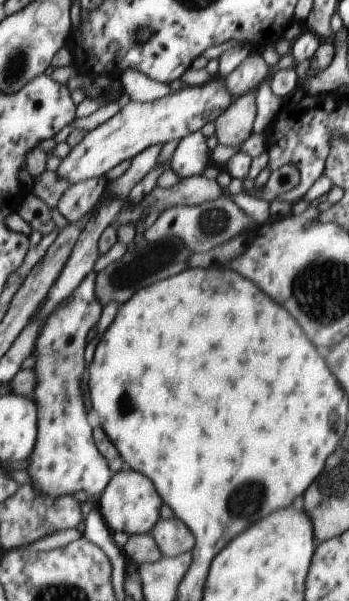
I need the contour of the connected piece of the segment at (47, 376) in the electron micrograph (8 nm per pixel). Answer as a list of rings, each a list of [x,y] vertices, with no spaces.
[[[94,270],[88,274],[88,278],[80,284],[80,288],[68,298],[64,304],[58,306],[58,310],[46,320],[42,326],[42,332],[36,340],[36,352],[38,352],[38,384],[36,394],[32,399],[38,407],[38,440],[34,446],[34,452],[30,456],[30,464],[26,468],[30,484],[42,494],[42,496],[74,496],[76,492],[86,492],[89,498],[99,499],[113,480],[113,469],[110,468],[109,461],[102,452],[98,450],[98,445],[94,440],[94,433],[90,422],[88,422],[88,411],[84,406],[82,398],[82,376],[86,372],[86,360],[84,360],[84,350],[86,350],[86,338],[88,332],[96,327],[102,316],[102,302],[98,298],[97,272]]]

